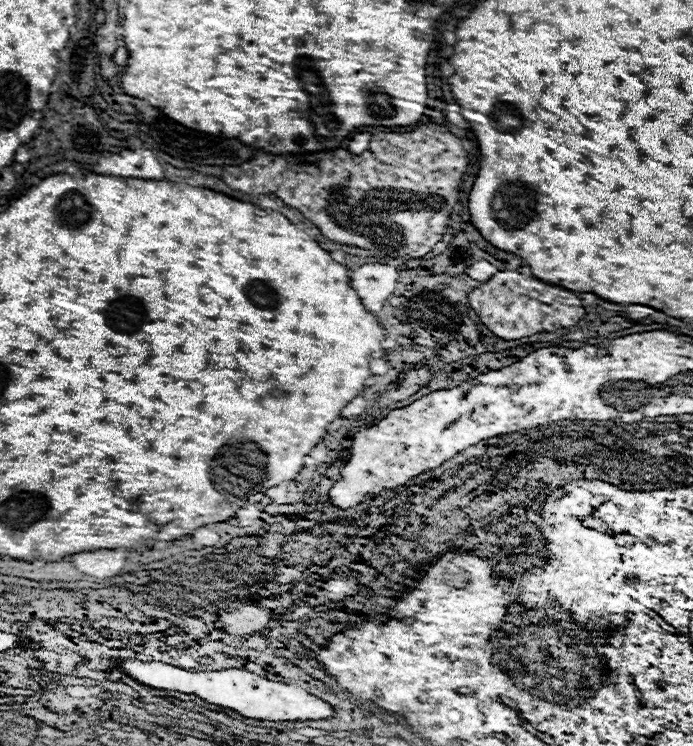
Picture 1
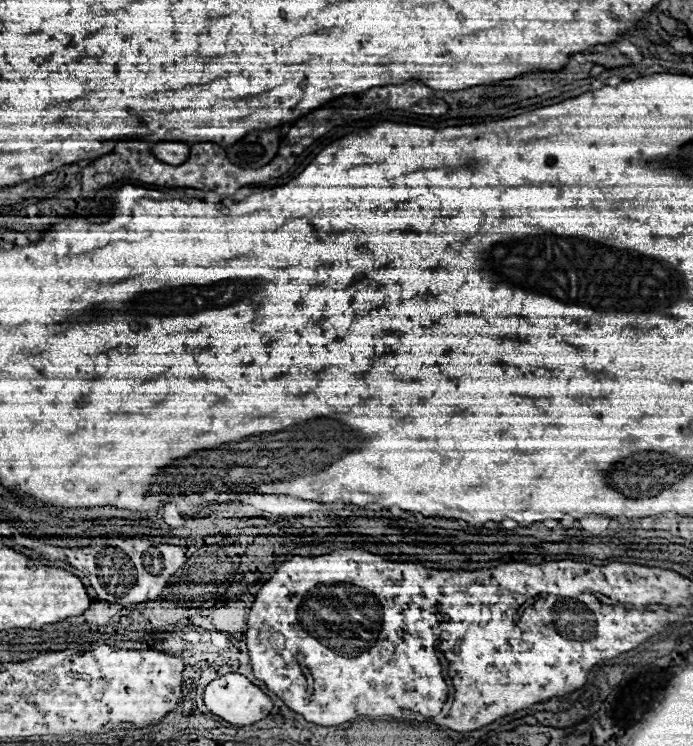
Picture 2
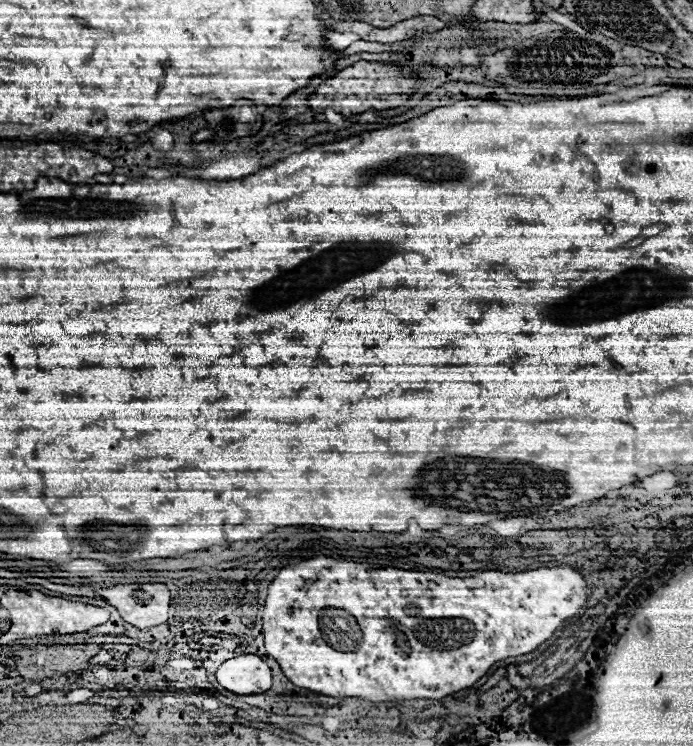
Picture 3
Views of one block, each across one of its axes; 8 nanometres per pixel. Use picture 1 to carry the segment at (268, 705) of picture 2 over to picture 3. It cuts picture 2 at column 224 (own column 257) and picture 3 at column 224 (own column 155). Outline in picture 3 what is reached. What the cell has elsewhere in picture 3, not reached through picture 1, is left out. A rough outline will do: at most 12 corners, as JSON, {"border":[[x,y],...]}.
{"border":[[240,654],[216,678],[234,694],[262,694],[272,684],[268,664]]}

